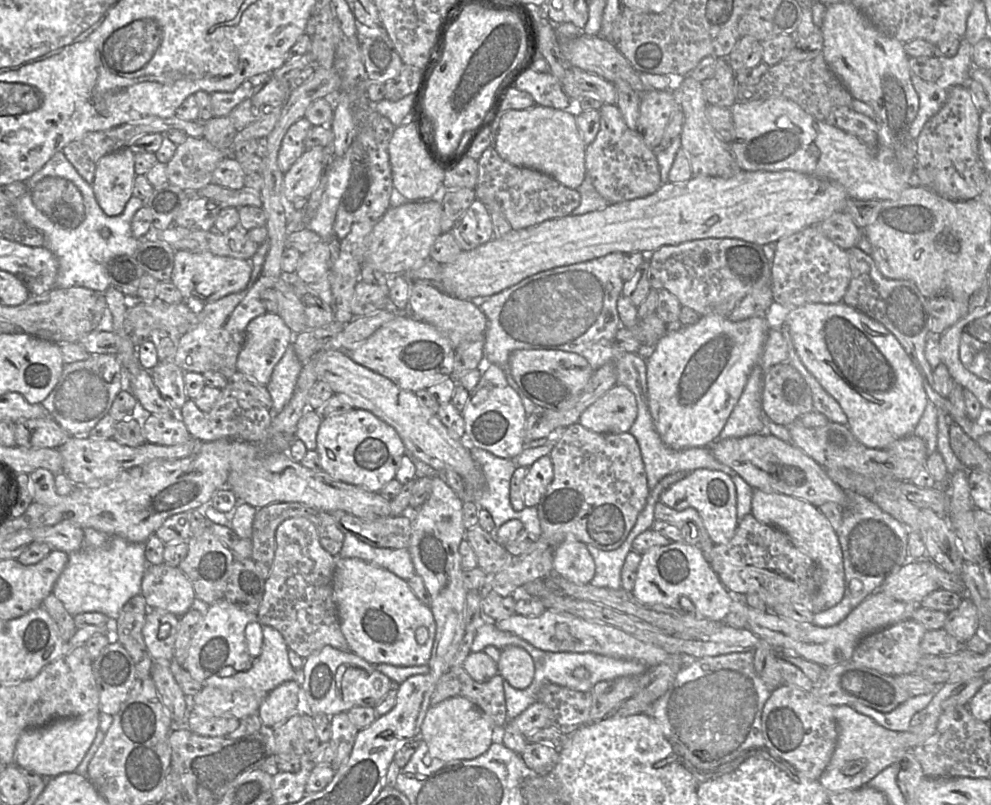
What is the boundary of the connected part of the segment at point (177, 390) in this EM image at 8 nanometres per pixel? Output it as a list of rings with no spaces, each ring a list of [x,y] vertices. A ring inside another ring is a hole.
[[[159,361],[149,370],[161,396],[174,409],[180,409],[188,396],[184,387],[184,371],[173,361]]]

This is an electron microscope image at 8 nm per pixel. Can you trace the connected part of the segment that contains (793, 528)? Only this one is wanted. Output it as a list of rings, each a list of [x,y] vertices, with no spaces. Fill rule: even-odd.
[[[755,489],[751,514],[759,522],[784,531],[795,547],[808,555],[817,567],[817,592],[813,599],[815,613],[836,606],[846,592],[843,553],[836,529],[828,518],[811,503],[778,492]]]

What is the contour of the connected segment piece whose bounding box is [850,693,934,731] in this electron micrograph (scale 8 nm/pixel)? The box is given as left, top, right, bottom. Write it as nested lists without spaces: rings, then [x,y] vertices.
[[[934,693],[912,696],[888,713],[876,711],[862,704],[851,705],[855,711],[865,715],[882,727],[892,731],[906,731],[910,728],[912,717],[927,707]]]

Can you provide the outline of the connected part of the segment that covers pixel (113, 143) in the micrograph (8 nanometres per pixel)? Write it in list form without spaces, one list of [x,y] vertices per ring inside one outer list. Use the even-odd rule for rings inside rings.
[[[175,116],[171,118],[156,118],[127,123],[107,130],[87,133],[82,138],[67,144],[62,149],[62,153],[74,166],[81,177],[91,184],[95,175],[96,165],[103,156],[128,148],[128,146],[140,136],[151,133],[165,134],[171,130],[179,130],[188,137],[203,137],[203,123],[201,121],[185,121],[180,118],[176,118]]]

